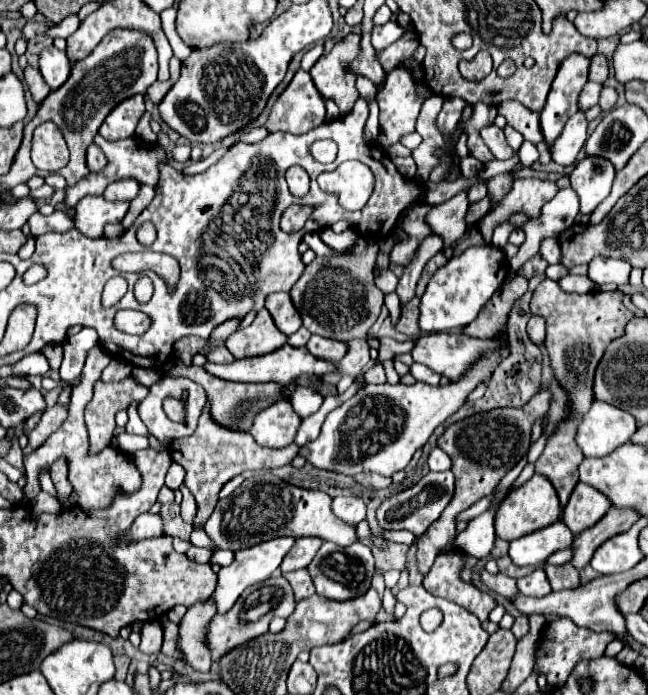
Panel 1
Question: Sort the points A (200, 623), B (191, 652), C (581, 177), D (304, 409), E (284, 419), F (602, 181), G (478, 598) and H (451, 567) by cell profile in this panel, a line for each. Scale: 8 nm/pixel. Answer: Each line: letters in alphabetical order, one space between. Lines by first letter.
A B
C F
D
E
G H

